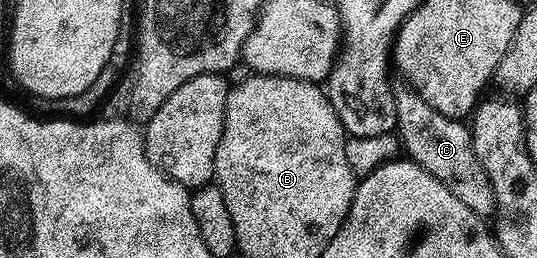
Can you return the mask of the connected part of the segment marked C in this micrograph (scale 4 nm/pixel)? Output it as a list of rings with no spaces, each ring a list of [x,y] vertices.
[[[396,81],[393,89],[397,137],[406,157],[425,168],[425,172],[437,176],[437,180],[449,187],[453,196],[457,196],[457,200],[469,204],[473,212],[477,212],[482,218],[490,219],[496,213],[493,184],[485,168],[481,168],[481,160],[477,160],[473,152],[470,129],[460,119],[437,112],[437,108],[426,102],[415,91],[414,86],[406,81]]]

